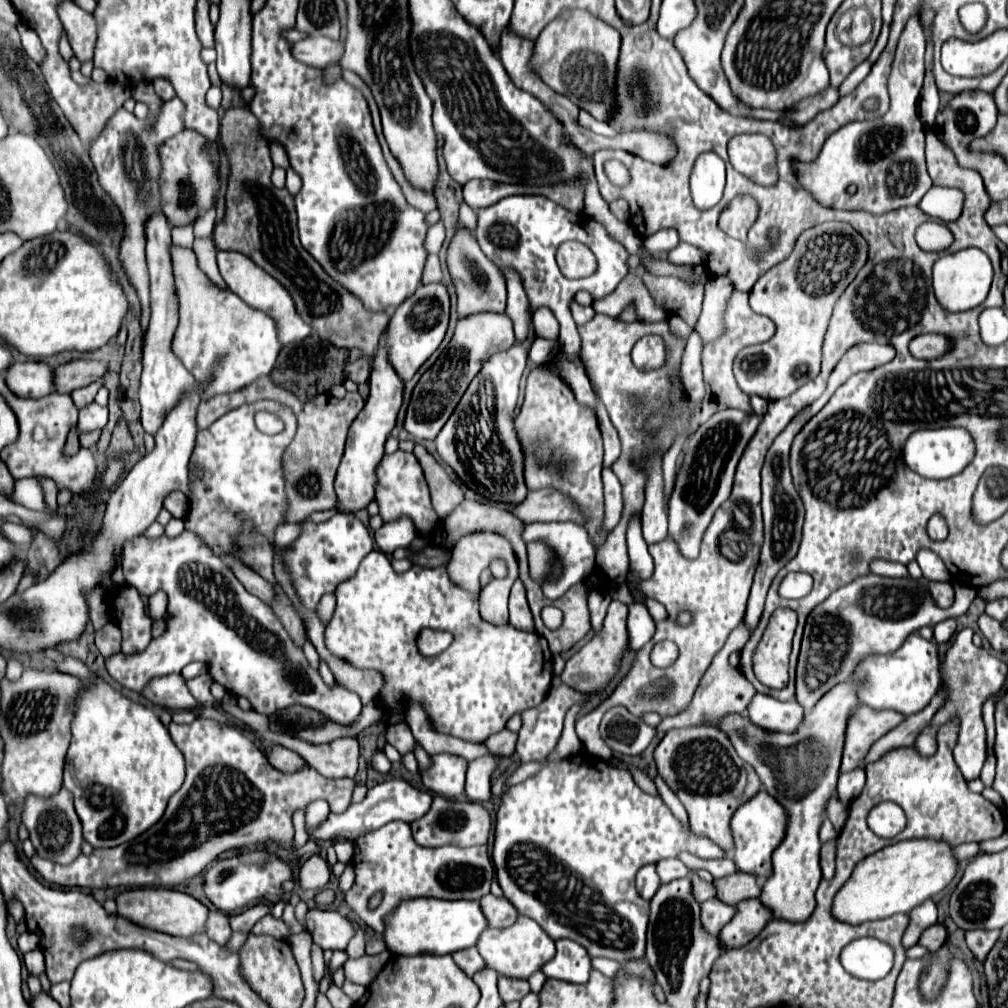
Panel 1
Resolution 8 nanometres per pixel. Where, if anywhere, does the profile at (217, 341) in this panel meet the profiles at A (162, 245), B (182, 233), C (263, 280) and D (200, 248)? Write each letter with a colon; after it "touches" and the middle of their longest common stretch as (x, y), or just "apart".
A: touches (178, 318)
B: touches (182, 246)
C: touches (261, 310)
D: touches (206, 274)

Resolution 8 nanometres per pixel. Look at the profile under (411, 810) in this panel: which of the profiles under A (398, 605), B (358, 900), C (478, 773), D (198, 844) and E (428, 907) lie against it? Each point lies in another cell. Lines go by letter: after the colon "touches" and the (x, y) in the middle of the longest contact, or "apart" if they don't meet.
A: apart
B: touches (381, 827)
C: apart
D: touches (341, 811)
E: apart

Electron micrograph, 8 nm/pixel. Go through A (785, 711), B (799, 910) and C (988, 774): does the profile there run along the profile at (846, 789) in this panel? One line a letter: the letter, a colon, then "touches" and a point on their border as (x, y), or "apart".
A: apart
B: touches (836, 784)
C: apart

